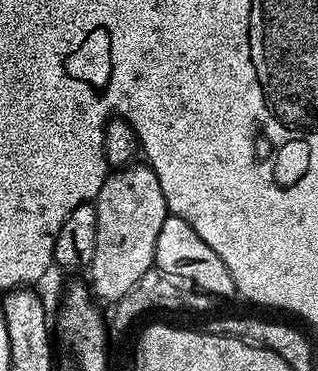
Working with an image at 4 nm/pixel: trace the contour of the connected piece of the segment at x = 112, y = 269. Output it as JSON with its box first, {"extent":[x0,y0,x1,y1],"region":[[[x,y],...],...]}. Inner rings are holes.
{"extent":[90,163,170,303],"region":[[[147,163],[112,169],[105,176],[94,204],[98,215],[98,239],[94,242],[94,259],[90,266],[91,288],[109,303],[115,303],[128,294],[130,287],[134,287],[146,271],[154,268],[158,231],[162,231],[162,223],[170,215],[168,204],[162,195],[158,175]]]}

